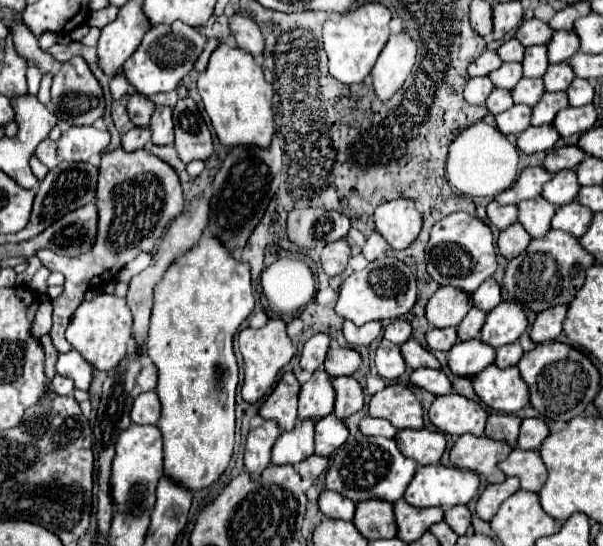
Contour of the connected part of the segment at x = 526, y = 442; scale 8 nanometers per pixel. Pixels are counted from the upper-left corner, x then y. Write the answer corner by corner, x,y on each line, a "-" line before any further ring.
523,419
517,445
521,449
539,449
547,435
549,435
549,429
541,419

